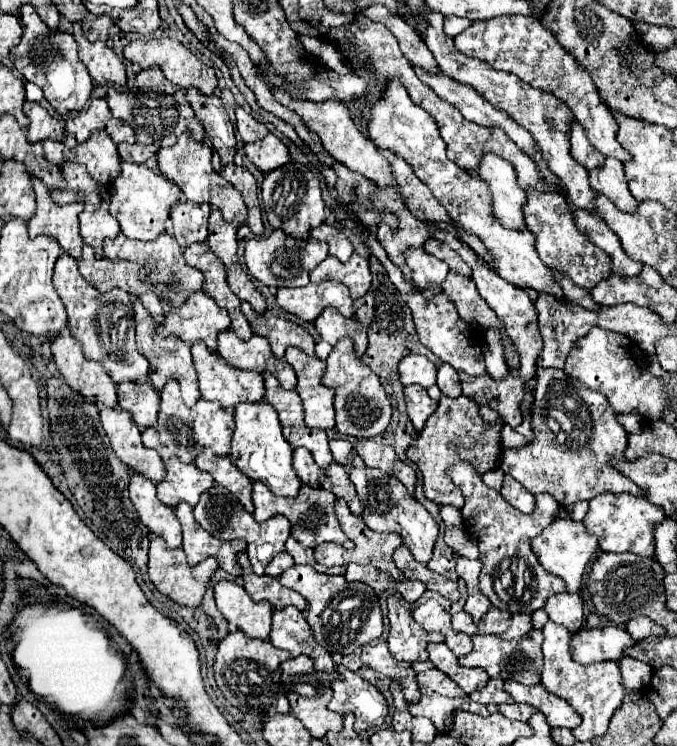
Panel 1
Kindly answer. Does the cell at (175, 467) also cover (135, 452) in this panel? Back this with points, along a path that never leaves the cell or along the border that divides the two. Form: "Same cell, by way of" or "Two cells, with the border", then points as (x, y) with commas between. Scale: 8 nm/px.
Two cells, with the border (141, 430), (143, 444), (147, 448), (152, 448), (159, 453), (165, 467), (166, 474), (164, 480), (161, 480), (156, 485)

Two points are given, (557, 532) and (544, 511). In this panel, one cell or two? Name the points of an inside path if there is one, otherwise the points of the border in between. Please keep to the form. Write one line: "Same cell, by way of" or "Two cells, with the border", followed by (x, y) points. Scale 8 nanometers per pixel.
Two cells, with the border (561, 515), (550, 526), (547, 526), (541, 534), (531, 540), (531, 548), (541, 566), (549, 574), (563, 580), (566, 584), (566, 591)

